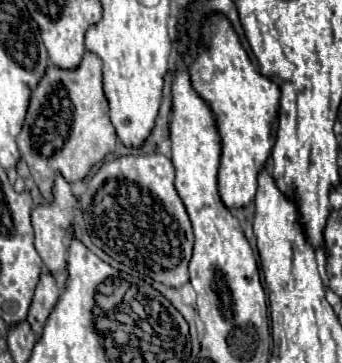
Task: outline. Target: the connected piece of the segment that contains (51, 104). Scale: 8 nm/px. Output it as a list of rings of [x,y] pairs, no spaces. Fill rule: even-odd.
[[[85,50],[81,64],[73,70],[63,70],[55,64],[49,64],[45,68],[45,74],[41,76],[39,84],[31,90],[25,122],[17,136],[17,146],[19,146],[21,158],[29,166],[29,172],[33,176],[33,180],[37,182],[45,200],[49,200],[49,196],[51,196],[55,172],[61,172],[67,182],[81,182],[97,162],[101,162],[109,152],[115,150],[117,136],[115,136],[115,128],[113,128],[107,112],[109,112],[109,108],[107,108],[107,98],[103,92],[101,60],[97,58],[97,54]]]

